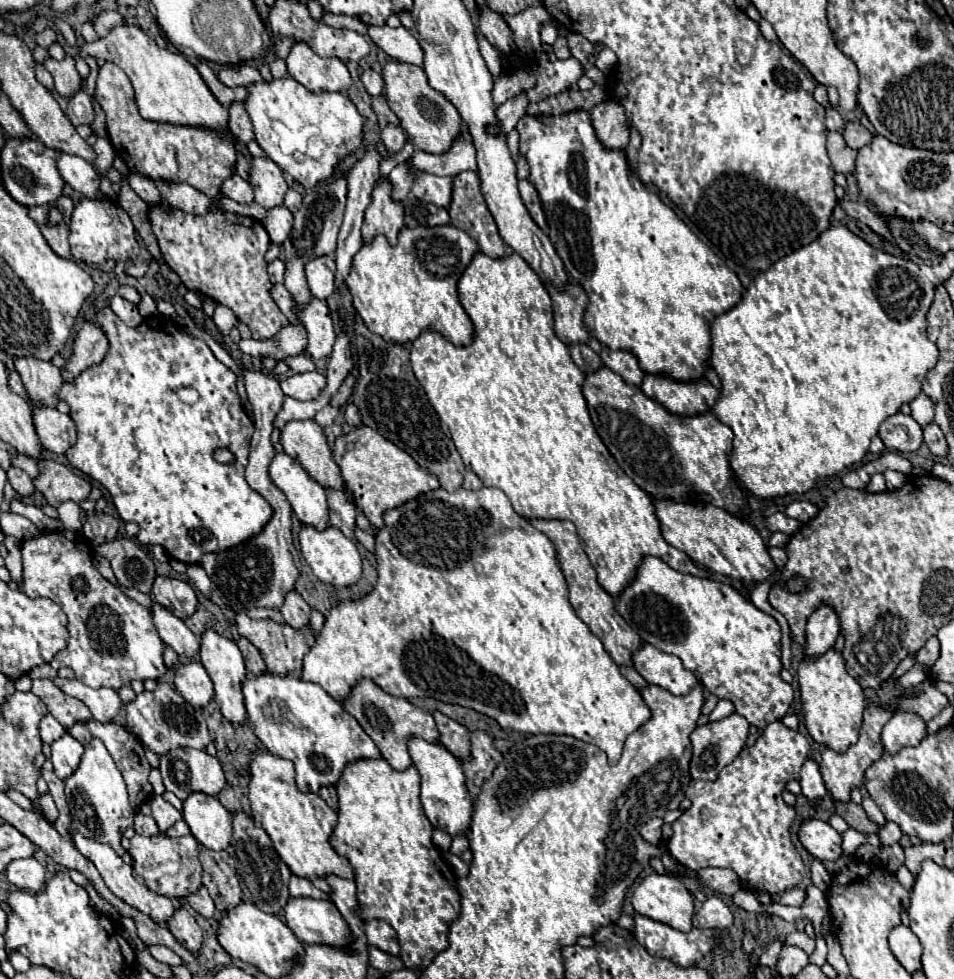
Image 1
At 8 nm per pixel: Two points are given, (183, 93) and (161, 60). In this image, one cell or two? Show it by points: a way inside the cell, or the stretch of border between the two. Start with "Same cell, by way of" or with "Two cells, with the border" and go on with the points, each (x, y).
Same cell, by way of (169, 77)

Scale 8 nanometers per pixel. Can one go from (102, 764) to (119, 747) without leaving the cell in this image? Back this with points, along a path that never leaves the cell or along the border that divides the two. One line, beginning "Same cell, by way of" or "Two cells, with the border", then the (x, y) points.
Two cells, with the border (85, 748), (94, 739), (99, 739), (99, 742), (104, 743), (116, 767), (122, 773), (128, 790), (131, 810), (135, 812)

